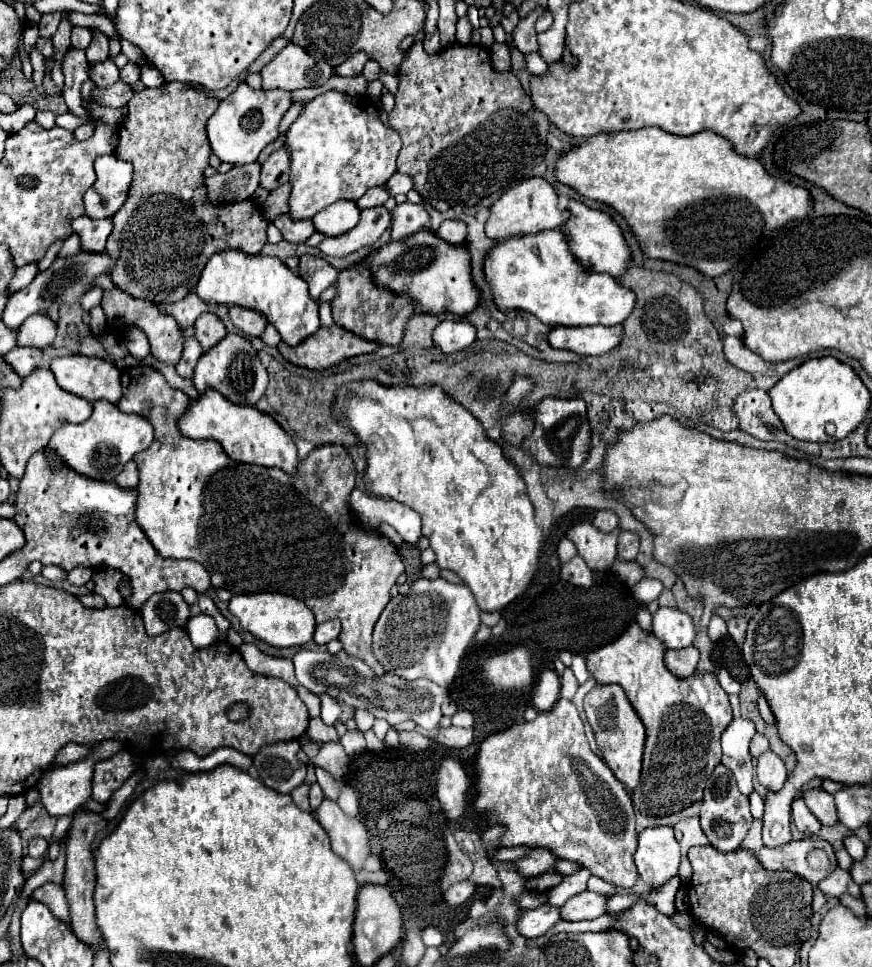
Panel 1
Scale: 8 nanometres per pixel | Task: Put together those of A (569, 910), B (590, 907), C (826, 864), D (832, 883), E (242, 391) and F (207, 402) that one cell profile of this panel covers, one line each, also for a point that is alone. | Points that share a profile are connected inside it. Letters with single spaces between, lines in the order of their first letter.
A B
C
D
E
F

